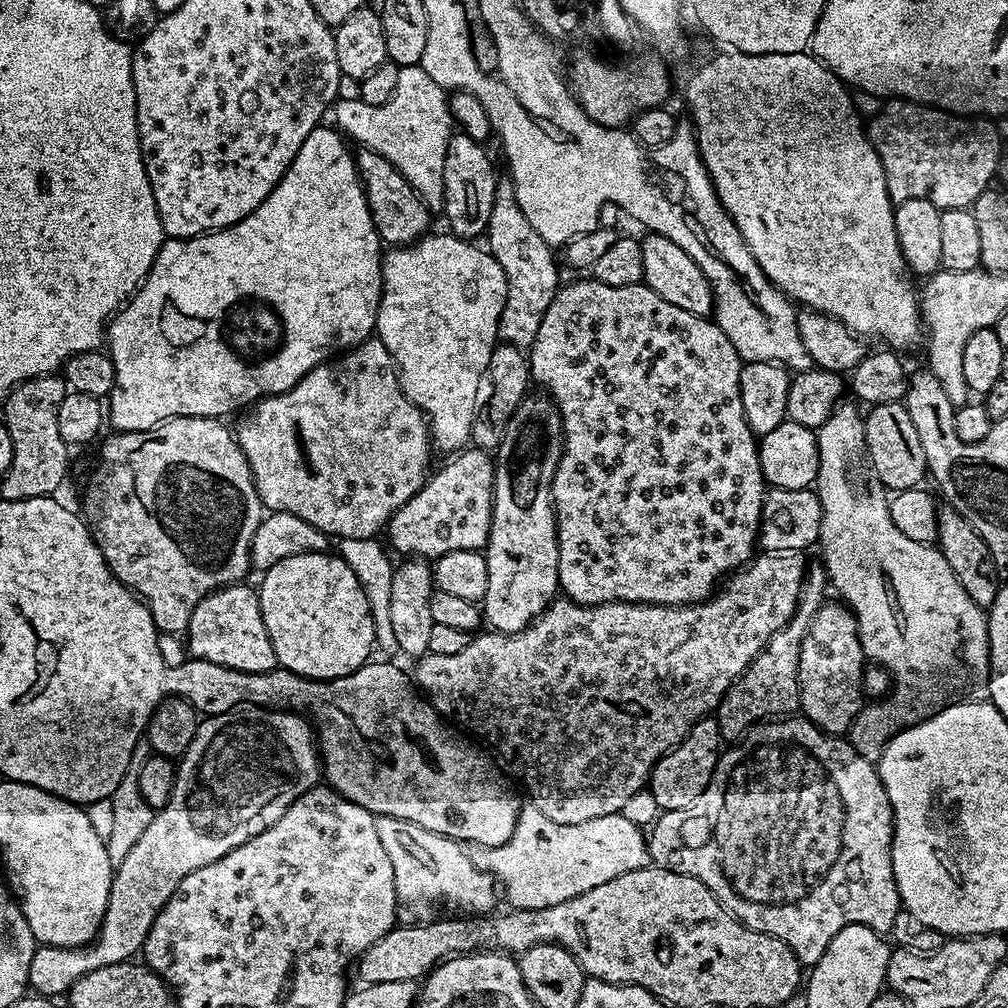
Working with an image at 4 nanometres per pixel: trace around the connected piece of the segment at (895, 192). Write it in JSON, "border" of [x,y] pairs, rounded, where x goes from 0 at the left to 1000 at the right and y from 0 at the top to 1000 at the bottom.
{"border":[[[896,97],[886,98],[869,116],[859,130],[875,167],[879,169],[879,187],[886,203],[903,200],[903,196],[915,196],[927,200],[934,208],[938,206],[963,207],[967,198],[982,187],[984,178],[988,179],[993,165],[992,135],[984,123],[972,117],[957,117],[929,105],[910,103]]]}

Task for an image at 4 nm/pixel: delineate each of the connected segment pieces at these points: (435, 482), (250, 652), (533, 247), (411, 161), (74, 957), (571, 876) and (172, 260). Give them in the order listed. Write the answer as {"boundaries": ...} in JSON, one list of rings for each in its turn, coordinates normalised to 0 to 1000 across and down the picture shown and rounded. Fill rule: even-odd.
{"boundaries":[[[[464,442],[441,456],[444,457],[422,476],[417,488],[408,492],[385,516],[383,533],[389,539],[390,546],[398,548],[398,553],[432,554],[450,546],[476,546],[484,539],[488,517],[489,453],[481,445]]],[[[245,578],[228,579],[225,583],[215,583],[196,601],[192,601],[192,609],[185,624],[187,643],[191,652],[204,657],[212,657],[216,661],[231,663],[237,667],[267,667],[275,662],[272,641],[268,641],[268,629],[264,629],[264,617],[260,617],[258,593],[253,582],[245,583]]],[[[496,177],[492,180],[483,238],[483,249],[488,251],[494,264],[498,264],[498,272],[502,272],[504,281],[502,304],[498,304],[498,315],[494,315],[495,340],[517,347],[527,346],[530,335],[534,335],[534,323],[538,323],[538,315],[542,308],[546,308],[546,300],[550,300],[552,291],[558,285],[558,277],[552,267],[552,258],[548,255],[549,243],[543,242],[534,228],[522,220],[522,212],[518,212],[518,204],[514,204],[507,178]]],[[[412,63],[397,68],[391,93],[387,93],[387,99],[379,105],[367,105],[355,97],[341,98],[334,98],[331,103],[332,126],[342,136],[350,135],[357,147],[371,149],[391,164],[401,159],[402,164],[397,167],[399,177],[411,185],[426,210],[436,211],[440,204],[442,149],[450,133],[450,120],[441,88],[437,87],[421,67]]],[[[246,700],[241,704],[235,704],[233,706],[221,706],[215,710],[202,710],[194,719],[192,736],[188,736],[188,740],[184,744],[183,749],[178,751],[177,761],[174,763],[173,773],[171,775],[171,786],[167,790],[167,795],[164,796],[162,802],[154,807],[152,814],[145,820],[141,829],[133,836],[133,839],[130,840],[129,845],[125,847],[125,851],[122,851],[120,857],[113,861],[109,887],[107,888],[105,903],[103,904],[103,914],[99,916],[99,924],[96,925],[95,932],[92,933],[90,937],[84,937],[81,940],[37,939],[34,950],[30,950],[30,964],[28,966],[29,981],[38,988],[60,990],[63,989],[68,980],[77,974],[82,967],[89,966],[90,963],[98,962],[101,959],[112,958],[113,955],[130,953],[132,949],[142,941],[143,935],[147,930],[147,923],[153,911],[159,906],[161,899],[163,899],[167,892],[173,887],[173,883],[181,875],[181,871],[185,871],[185,867],[192,867],[192,863],[200,863],[200,859],[208,859],[208,855],[216,855],[216,851],[228,847],[228,843],[240,839],[240,835],[244,835],[249,829],[260,827],[260,823],[272,819],[272,815],[276,815],[276,812],[280,812],[280,808],[284,808],[286,801],[288,801],[300,787],[306,785],[307,782],[314,781],[314,779],[318,777],[318,774],[319,759],[315,749],[315,739],[312,733],[311,723],[301,709],[275,704],[273,702],[251,702]]],[[[640,784],[629,788],[621,795],[618,807],[598,809],[582,815],[569,817],[555,817],[542,812],[527,796],[517,799],[514,815],[511,816],[509,827],[498,839],[478,840],[474,836],[463,836],[461,839],[455,833],[447,833],[444,829],[425,825],[411,815],[403,815],[390,810],[375,810],[371,819],[375,822],[375,831],[383,847],[387,850],[387,860],[391,862],[391,879],[395,901],[405,911],[425,911],[436,899],[437,893],[444,901],[453,901],[456,907],[484,907],[493,900],[492,877],[488,868],[492,869],[502,883],[505,900],[514,902],[540,902],[543,898],[554,898],[563,894],[573,887],[579,887],[600,875],[624,866],[625,863],[637,862],[646,856],[640,826],[630,817],[646,819],[650,817],[656,807],[653,796],[649,796],[649,788]]],[[[315,125],[312,129],[308,129],[308,133],[304,133],[304,141],[300,141],[300,145],[296,149],[296,153],[292,157],[292,161],[288,161],[288,165],[284,169],[284,173],[272,185],[272,188],[268,188],[268,192],[263,198],[256,203],[248,212],[244,212],[244,216],[240,216],[236,220],[232,220],[227,226],[218,226],[214,230],[201,230],[199,234],[189,234],[187,238],[177,238],[174,236],[164,237],[162,244],[157,248],[157,252],[153,256],[153,260],[149,264],[147,274],[142,282],[131,291],[129,297],[120,305],[119,309],[111,314],[105,325],[105,348],[113,359],[113,367],[115,368],[115,384],[112,385],[110,393],[105,397],[105,413],[112,421],[110,424],[117,429],[140,429],[141,427],[149,427],[153,423],[157,423],[163,417],[171,417],[175,413],[209,413],[211,415],[226,415],[229,409],[237,410],[239,407],[245,406],[256,397],[261,397],[263,393],[275,393],[284,387],[288,387],[309,365],[314,365],[316,361],[320,361],[332,354],[334,351],[340,350],[347,345],[354,345],[360,341],[362,337],[370,332],[373,323],[373,313],[375,312],[375,304],[377,303],[377,293],[381,290],[381,281],[379,280],[379,239],[377,233],[373,230],[371,220],[367,216],[367,204],[363,200],[363,192],[361,186],[357,184],[357,175],[353,171],[353,161],[350,152],[345,152],[342,136],[338,134],[332,126]]]]}

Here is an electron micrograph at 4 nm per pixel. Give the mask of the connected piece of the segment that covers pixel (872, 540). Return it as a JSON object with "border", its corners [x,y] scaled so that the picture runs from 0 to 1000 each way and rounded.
{"border":[[[834,400],[810,429],[813,461],[808,487],[817,503],[812,544],[817,547],[815,559],[824,582],[833,586],[832,594],[844,603],[849,612],[858,652],[864,658],[866,655],[874,659],[889,678],[881,694],[865,698],[862,702],[861,699],[854,701],[843,723],[845,743],[855,752],[869,756],[881,739],[881,734],[894,722],[920,714],[926,706],[945,696],[972,692],[979,688],[982,670],[980,613],[977,604],[968,600],[962,594],[962,589],[954,585],[950,573],[946,573],[946,565],[942,565],[932,543],[899,534],[899,530],[887,522],[887,514],[883,514],[882,493],[876,487],[864,488],[861,484],[852,484],[845,477],[841,459],[848,454],[849,444],[857,444],[857,413],[848,405],[850,402],[845,401]]]}

